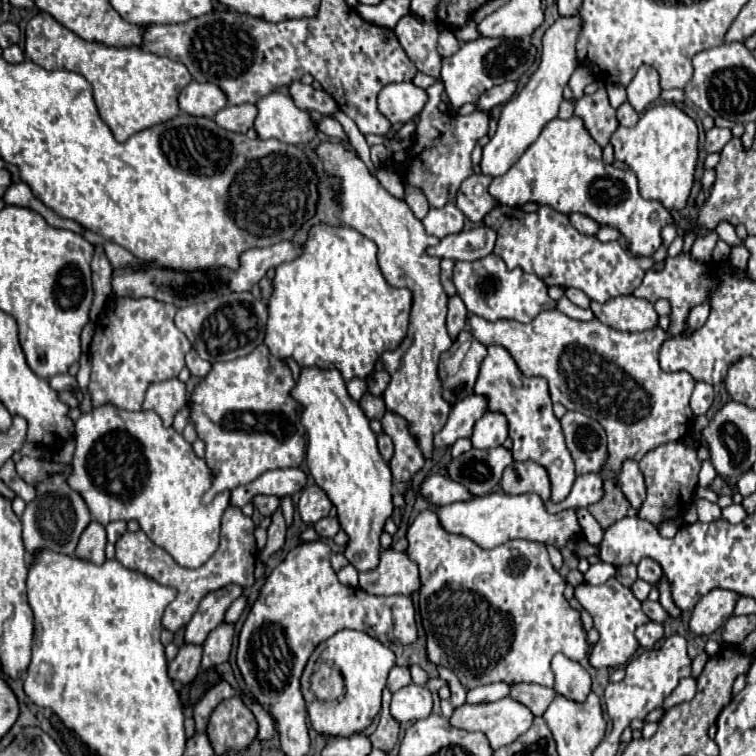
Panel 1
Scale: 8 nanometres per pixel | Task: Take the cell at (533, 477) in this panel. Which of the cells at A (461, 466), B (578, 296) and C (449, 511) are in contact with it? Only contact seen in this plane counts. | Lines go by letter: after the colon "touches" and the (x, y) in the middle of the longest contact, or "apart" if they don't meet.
A: touches (502, 472)
B: apart
C: touches (524, 493)

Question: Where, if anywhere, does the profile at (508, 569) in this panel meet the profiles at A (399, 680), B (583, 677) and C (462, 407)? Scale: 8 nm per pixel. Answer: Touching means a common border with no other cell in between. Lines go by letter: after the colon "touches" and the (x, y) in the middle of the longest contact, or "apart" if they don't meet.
A: apart
B: touches (551, 666)
C: apart

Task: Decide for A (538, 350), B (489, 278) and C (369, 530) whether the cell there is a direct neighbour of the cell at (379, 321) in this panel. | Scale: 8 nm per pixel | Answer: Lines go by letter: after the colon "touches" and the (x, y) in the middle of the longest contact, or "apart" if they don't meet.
A: apart
B: apart
C: touches (327, 368)

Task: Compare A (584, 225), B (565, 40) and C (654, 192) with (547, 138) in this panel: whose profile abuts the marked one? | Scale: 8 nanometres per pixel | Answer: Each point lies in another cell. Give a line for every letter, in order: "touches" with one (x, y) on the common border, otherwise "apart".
A: touches (588, 216)
B: touches (526, 147)
C: touches (642, 195)

